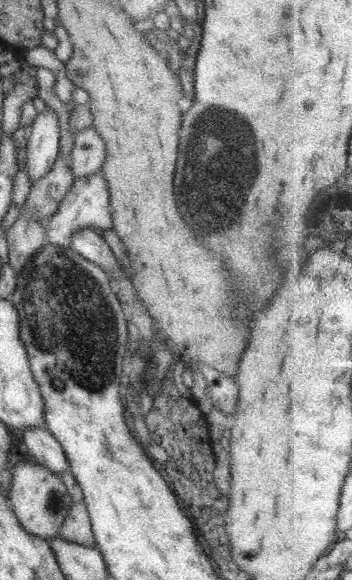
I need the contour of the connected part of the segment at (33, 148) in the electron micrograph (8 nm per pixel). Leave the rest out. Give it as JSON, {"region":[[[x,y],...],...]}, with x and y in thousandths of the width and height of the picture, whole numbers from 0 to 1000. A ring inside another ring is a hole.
{"region":[[[145,186],[102,197],[80,219],[74,297],[85,314],[145,293],[168,266],[168,217]]]}

